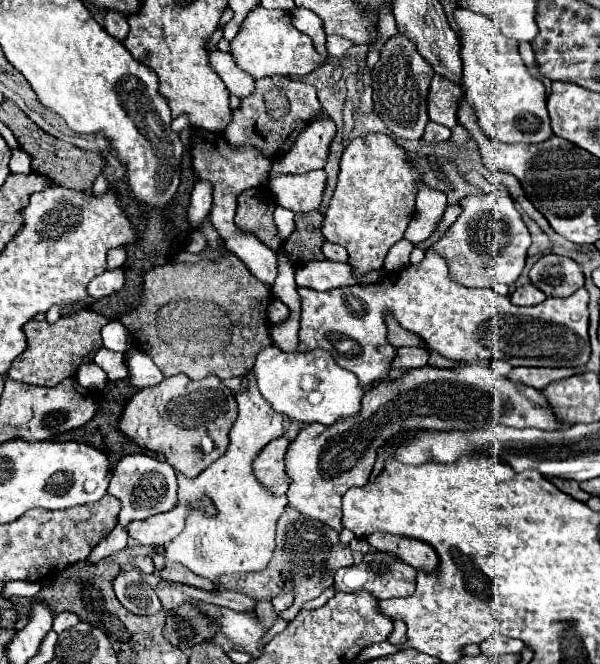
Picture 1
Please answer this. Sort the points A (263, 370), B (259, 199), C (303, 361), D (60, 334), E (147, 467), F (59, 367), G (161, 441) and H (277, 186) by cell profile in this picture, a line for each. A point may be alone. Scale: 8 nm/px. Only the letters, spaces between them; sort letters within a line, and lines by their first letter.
A C
B
D F
E
G
H

